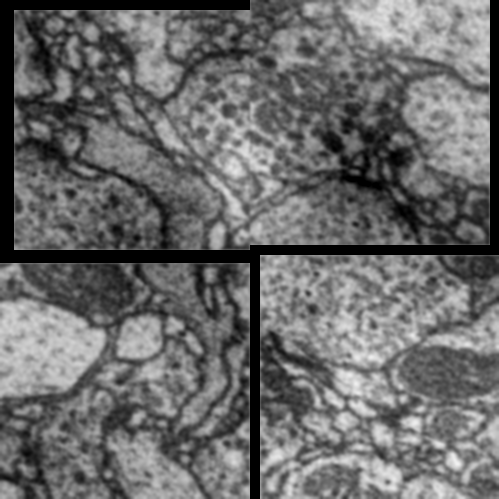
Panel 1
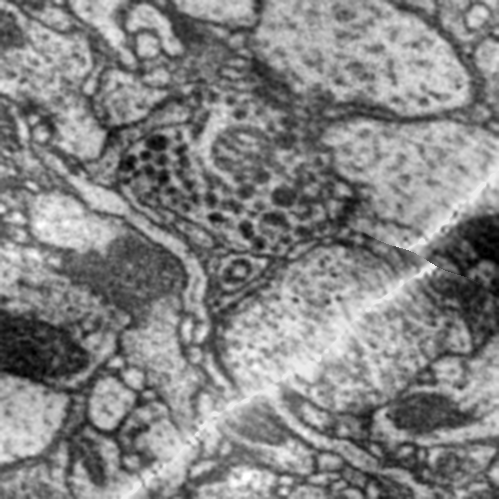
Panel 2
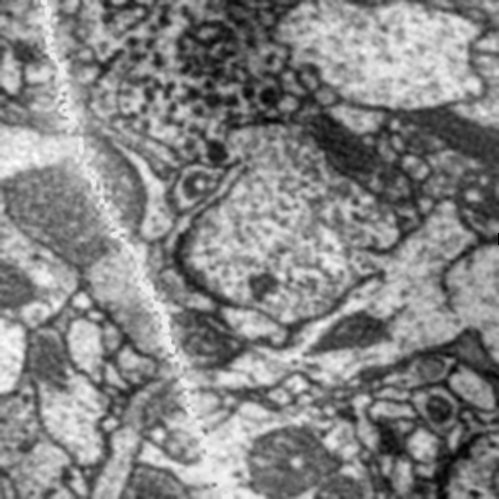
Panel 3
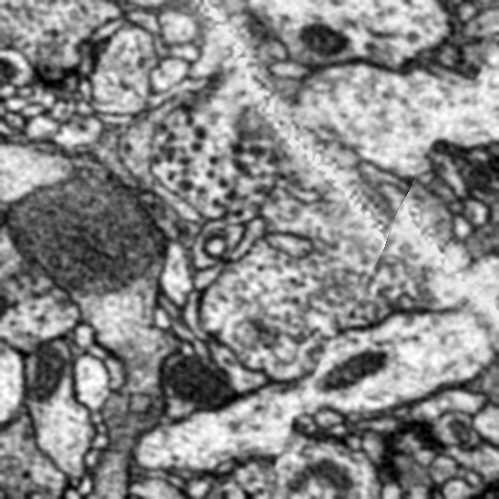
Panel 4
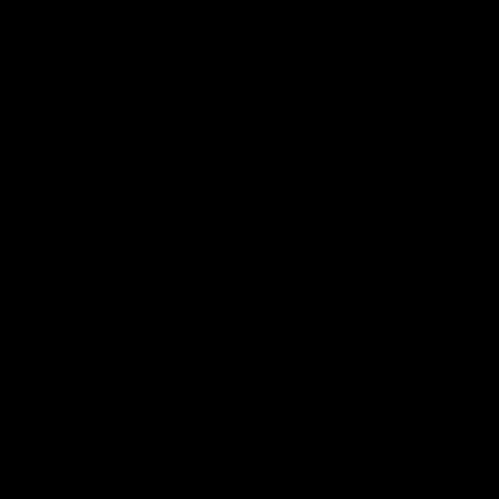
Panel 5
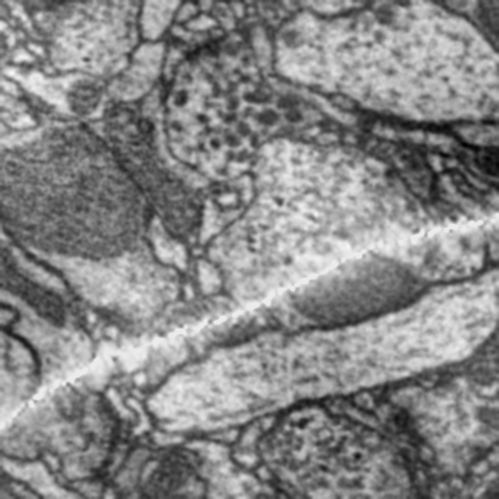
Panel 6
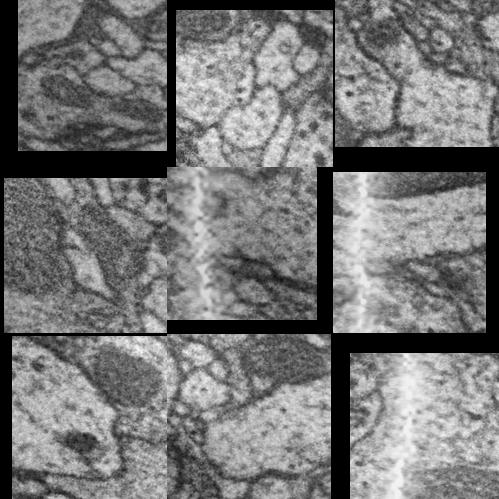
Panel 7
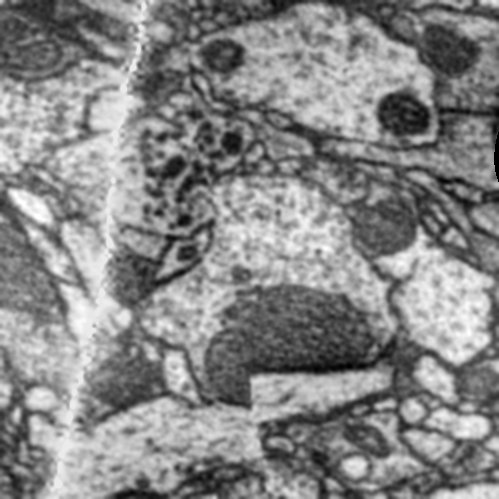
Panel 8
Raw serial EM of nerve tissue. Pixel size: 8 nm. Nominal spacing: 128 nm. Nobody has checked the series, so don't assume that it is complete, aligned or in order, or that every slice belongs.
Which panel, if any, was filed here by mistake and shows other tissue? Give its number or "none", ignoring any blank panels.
none

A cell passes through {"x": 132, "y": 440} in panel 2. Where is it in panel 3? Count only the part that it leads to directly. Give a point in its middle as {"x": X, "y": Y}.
{"x": 136, "y": 369}

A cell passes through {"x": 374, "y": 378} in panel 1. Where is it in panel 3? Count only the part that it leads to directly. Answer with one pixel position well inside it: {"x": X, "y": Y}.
{"x": 249, "y": 325}

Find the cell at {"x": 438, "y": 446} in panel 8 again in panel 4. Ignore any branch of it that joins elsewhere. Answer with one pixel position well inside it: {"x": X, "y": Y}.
{"x": 496, "y": 427}

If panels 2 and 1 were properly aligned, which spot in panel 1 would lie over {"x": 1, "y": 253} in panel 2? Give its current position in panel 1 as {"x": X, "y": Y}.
{"x": 31, "y": 167}

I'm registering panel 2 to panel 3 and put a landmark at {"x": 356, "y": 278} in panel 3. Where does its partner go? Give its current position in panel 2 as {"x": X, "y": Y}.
{"x": 403, "y": 366}

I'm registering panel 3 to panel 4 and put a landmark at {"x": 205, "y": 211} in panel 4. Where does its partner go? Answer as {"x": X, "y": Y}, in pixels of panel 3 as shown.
{"x": 180, "y": 154}

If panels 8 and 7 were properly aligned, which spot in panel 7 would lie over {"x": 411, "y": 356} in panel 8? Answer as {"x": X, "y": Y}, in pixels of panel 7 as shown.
{"x": 85, "y": 0}

